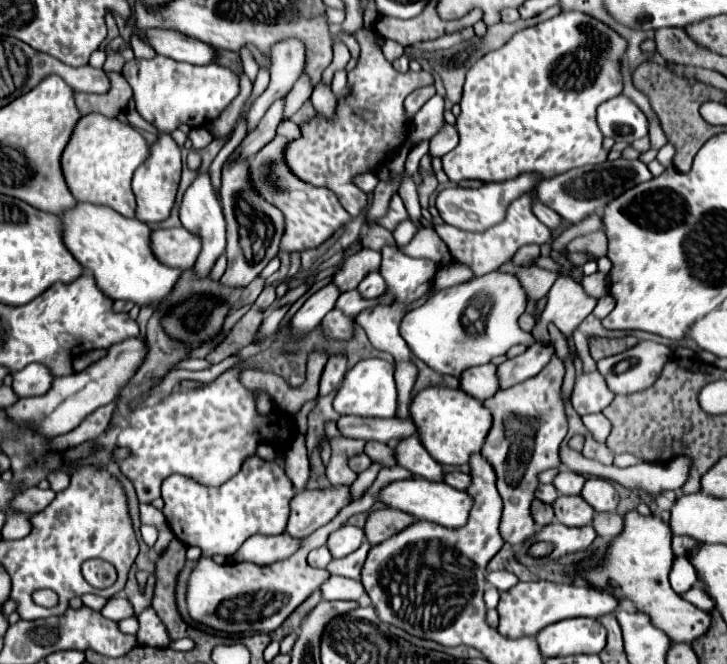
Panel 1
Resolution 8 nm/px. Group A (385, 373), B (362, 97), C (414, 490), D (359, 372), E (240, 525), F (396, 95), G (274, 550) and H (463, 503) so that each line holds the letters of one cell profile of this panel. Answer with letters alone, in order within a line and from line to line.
A D
B F
C H
E
G

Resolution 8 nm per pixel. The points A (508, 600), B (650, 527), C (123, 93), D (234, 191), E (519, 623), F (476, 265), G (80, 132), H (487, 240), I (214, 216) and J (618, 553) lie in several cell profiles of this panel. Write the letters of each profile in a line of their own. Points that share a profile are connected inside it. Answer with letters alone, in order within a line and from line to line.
A E
B J
C
D
F H
G
I

